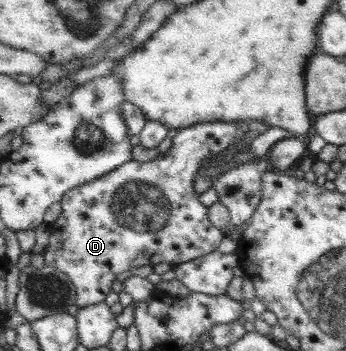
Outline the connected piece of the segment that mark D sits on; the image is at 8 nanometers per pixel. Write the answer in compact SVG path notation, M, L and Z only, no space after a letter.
M210 122L188 126L179 130L172 139L171 148L154 160L139 162L131 159L109 173L63 194L61 215L48 225L50 244L46 245L43 253L45 264L69 276L75 286L74 303L77 306L104 302L112 291L115 277L120 273L148 264L153 267L164 263L175 267L217 250L226 233L211 225L208 207L199 202L200 194L193 187L194 181L203 163L227 149L236 137L245 138L247 132L246 123Z

